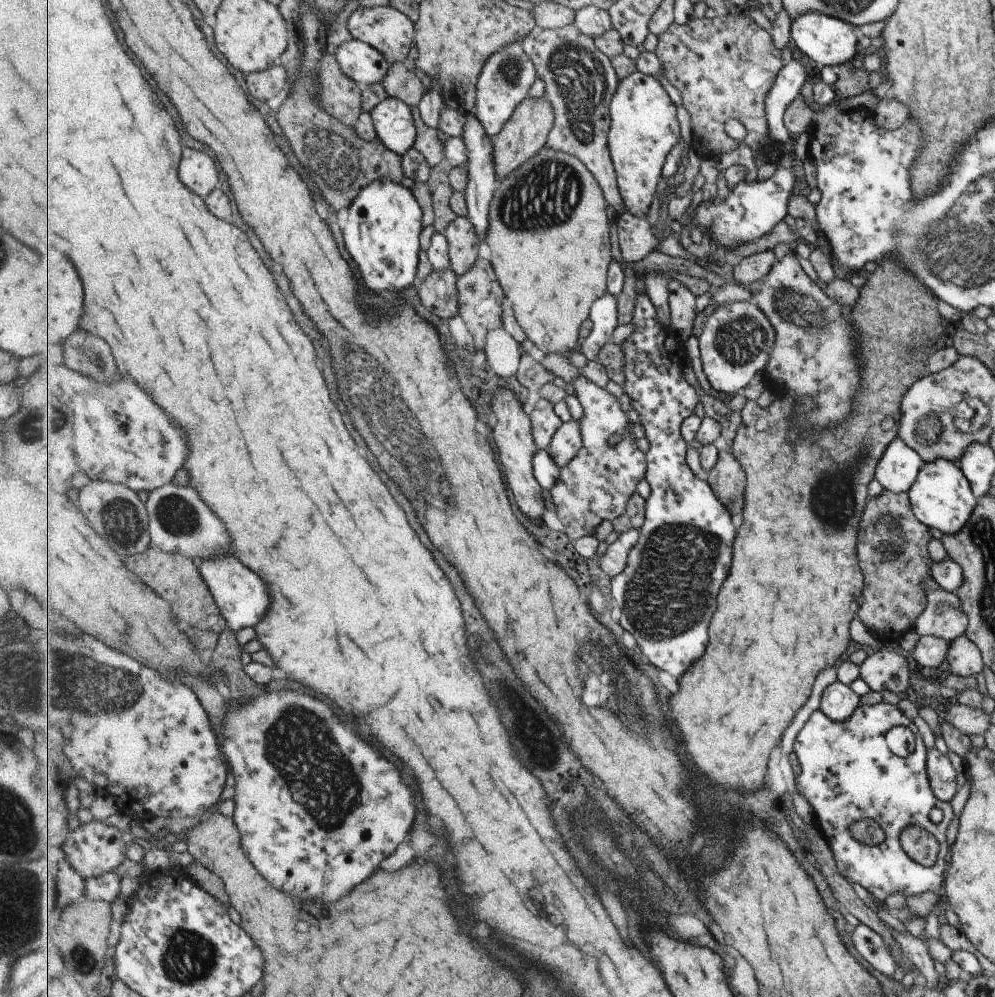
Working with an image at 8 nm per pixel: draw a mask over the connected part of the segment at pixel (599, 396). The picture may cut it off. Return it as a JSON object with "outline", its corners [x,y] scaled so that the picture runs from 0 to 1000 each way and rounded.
{"outline":[[[587,374],[582,375],[582,379],[574,385],[578,391],[578,398],[586,409],[586,417],[581,421],[584,425],[584,435],[587,438],[587,449],[583,456],[579,458],[570,468],[563,469],[564,478],[560,487],[553,491],[555,502],[559,508],[561,520],[567,528],[567,535],[575,542],[582,542],[586,538],[595,538],[604,524],[608,522],[615,523],[630,514],[630,506],[634,497],[638,495],[642,483],[648,480],[651,472],[651,462],[649,454],[645,453],[641,447],[641,440],[624,438],[624,443],[614,445],[614,437],[618,435],[628,435],[632,431],[632,419],[622,405],[622,399],[619,399],[610,393],[609,389],[600,387],[594,383]]]}

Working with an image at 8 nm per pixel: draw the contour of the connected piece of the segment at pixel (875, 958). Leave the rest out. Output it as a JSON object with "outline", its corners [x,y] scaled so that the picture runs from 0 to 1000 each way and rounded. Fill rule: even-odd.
{"outline":[[[863,926],[855,937],[855,943],[859,953],[869,961],[871,967],[885,975],[887,979],[896,981],[901,967],[883,937]]]}

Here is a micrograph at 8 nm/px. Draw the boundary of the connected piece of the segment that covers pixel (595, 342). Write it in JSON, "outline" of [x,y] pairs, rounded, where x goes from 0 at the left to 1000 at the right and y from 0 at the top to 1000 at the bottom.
{"outline":[[[609,294],[596,307],[593,321],[596,323],[596,333],[592,339],[585,341],[582,352],[592,361],[600,361],[602,353],[612,345],[620,323],[620,301],[616,295]]]}

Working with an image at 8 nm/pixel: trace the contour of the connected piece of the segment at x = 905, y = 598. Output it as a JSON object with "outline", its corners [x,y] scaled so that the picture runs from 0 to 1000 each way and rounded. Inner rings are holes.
{"outline":[[[885,491],[879,499],[871,501],[865,518],[865,534],[861,534],[861,562],[865,562],[865,574],[869,580],[865,614],[861,614],[861,618],[871,633],[884,643],[903,642],[910,633],[917,632],[922,618],[925,618],[930,610],[930,592],[945,590],[934,578],[936,562],[932,548],[937,541],[934,532],[918,519],[911,494]]]}

